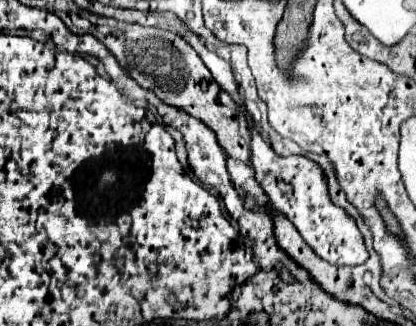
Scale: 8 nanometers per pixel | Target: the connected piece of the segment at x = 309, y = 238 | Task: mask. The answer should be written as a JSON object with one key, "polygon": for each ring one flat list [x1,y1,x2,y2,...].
{"polygon":[[253,128,251,130,251,166,261,188,271,200,271,208,283,212,293,226,299,230,303,240,313,248,317,256,331,264,363,264,369,254,361,232,357,230,353,218,347,216,339,206,329,200,327,182,322,169,305,156,279,156,263,136]]}

